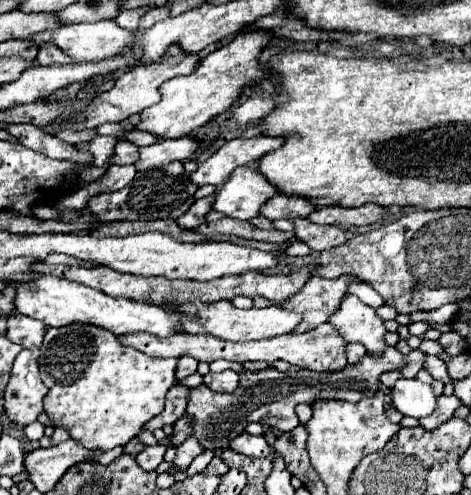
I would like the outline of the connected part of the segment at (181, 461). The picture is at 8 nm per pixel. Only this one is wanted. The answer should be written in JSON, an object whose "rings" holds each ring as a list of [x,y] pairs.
{"rings":[[[195,436],[187,438],[181,446],[177,446],[177,456],[175,456],[175,460],[173,460],[173,468],[175,468],[175,470],[187,470],[189,464],[193,462],[193,458],[199,456],[201,452],[203,452],[203,448],[201,448],[201,444],[197,442],[197,438],[195,438]]]}

